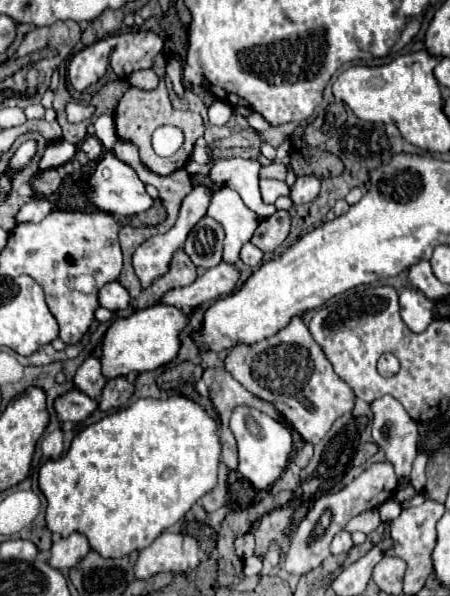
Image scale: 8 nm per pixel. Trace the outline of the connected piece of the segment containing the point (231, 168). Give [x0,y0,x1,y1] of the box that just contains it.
[209,158,277,218]

